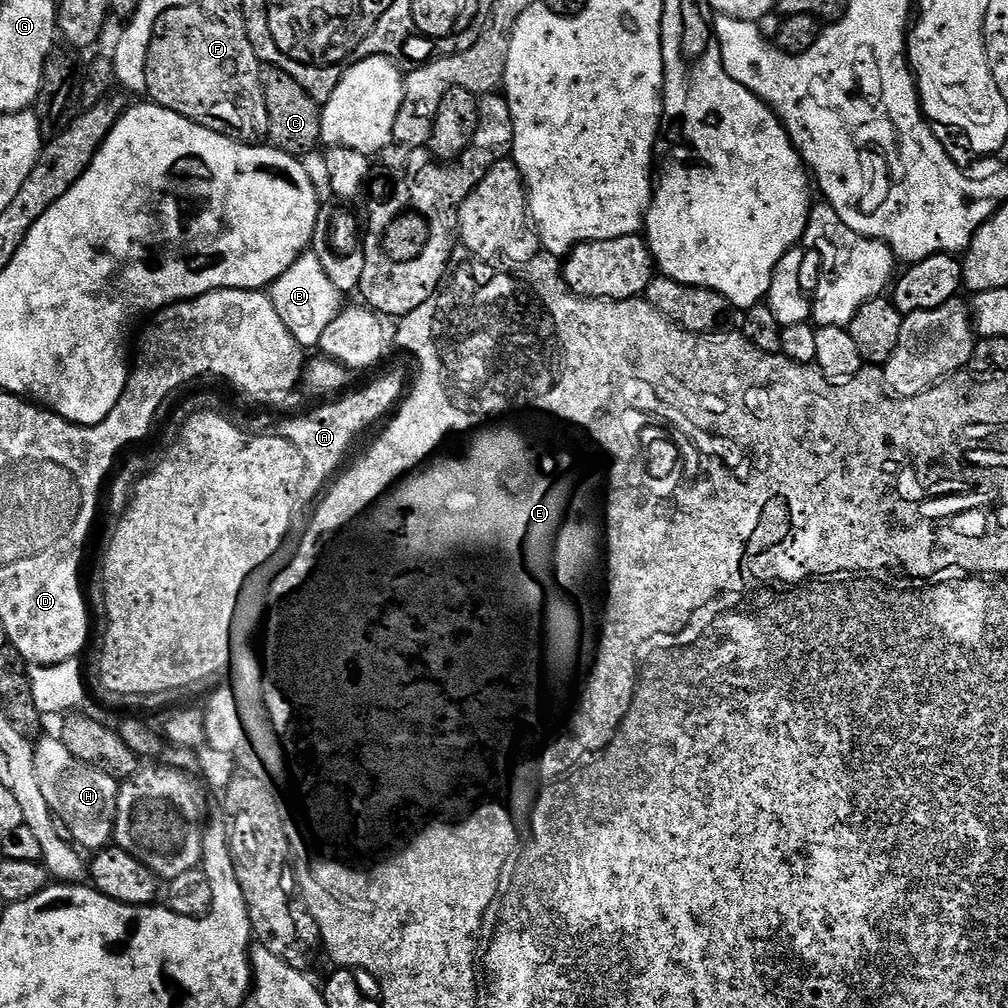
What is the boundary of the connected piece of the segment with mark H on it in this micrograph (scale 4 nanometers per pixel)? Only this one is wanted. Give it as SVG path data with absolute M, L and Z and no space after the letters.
M41 738L35 741L33 756L38 786L63 831L81 849L99 850L109 847L114 840L118 782L74 758L74 754L70 754L70 750L66 750L66 746L58 738Z

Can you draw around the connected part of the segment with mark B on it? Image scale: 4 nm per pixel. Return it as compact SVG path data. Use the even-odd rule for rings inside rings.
M314 251L304 252L270 285L270 295L274 302L274 310L278 310L278 318L286 322L286 330L290 330L301 349L315 349L320 343L322 334L331 323L335 322L346 307L345 293L337 292L334 282L326 278L326 270L322 270L322 262Z

